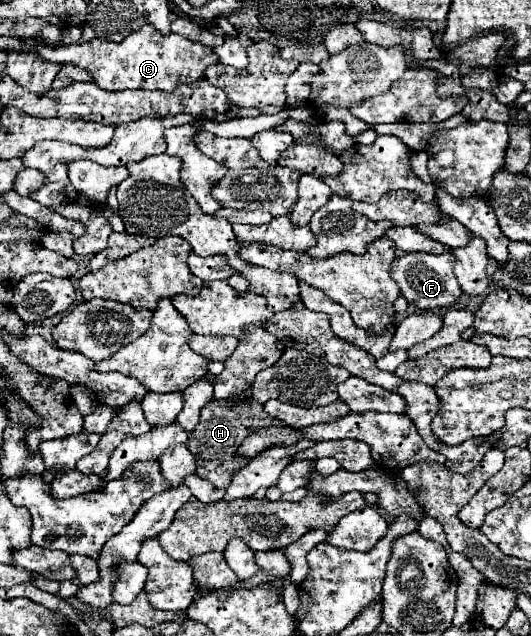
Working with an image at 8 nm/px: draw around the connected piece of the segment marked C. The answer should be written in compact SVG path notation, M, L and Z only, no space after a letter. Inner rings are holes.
M145 24L141 30L127 36L123 42L107 42L107 40L91 40L79 46L39 46L39 56L49 62L59 64L75 64L85 68L95 84L103 90L175 90L181 82L197 82L203 78L203 72L209 64L217 64L217 54L197 42L191 42L179 34L163 36L153 26Z

